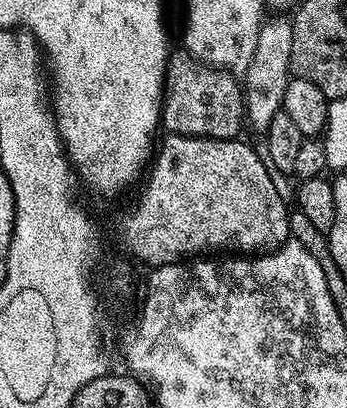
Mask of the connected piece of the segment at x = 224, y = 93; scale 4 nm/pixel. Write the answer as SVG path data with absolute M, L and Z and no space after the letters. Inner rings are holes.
M172 56L167 63L167 75L163 90L163 104L161 106L161 125L168 134L176 137L212 137L215 141L230 141L238 138L239 124L245 121L243 112L243 95L240 82L234 81L230 72L218 67L208 67L190 56Z

